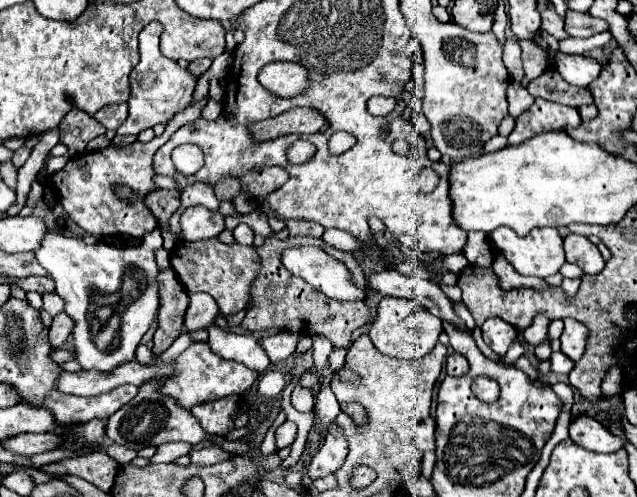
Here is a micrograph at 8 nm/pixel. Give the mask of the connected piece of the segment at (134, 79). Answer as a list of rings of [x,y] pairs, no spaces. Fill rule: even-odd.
[[[150,22],[140,32],[140,62],[130,74],[130,114],[126,122],[118,128],[118,134],[140,134],[146,128],[156,124],[166,124],[176,112],[184,110],[192,102],[192,92],[196,86],[196,76],[180,68],[174,60],[168,60],[160,52],[160,34],[162,24]]]

